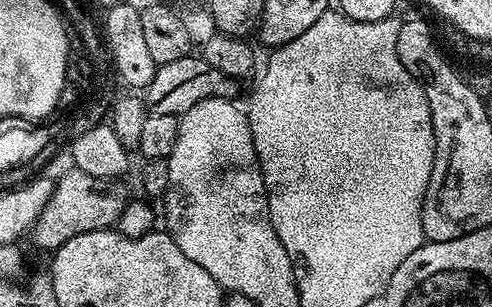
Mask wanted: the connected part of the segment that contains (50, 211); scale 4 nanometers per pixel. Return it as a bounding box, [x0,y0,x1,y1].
[33,168,129,252]

